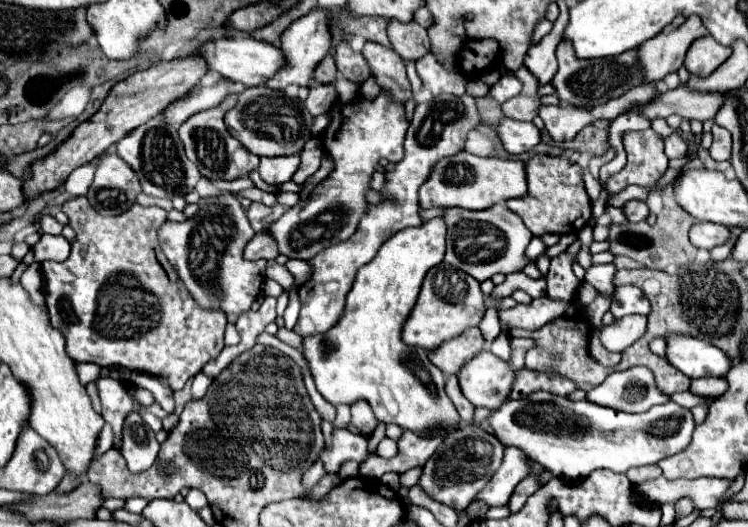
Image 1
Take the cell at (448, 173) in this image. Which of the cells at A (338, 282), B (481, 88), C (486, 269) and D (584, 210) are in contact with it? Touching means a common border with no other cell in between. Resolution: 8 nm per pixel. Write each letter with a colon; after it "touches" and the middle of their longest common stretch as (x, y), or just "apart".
A: touches (429, 174)
B: apart
C: touches (473, 209)
D: touches (526, 185)

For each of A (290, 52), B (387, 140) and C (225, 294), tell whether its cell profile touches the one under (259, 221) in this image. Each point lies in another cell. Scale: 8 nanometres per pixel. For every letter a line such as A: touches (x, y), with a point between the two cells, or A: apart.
A: apart
B: touches (274, 220)
C: touches (249, 222)

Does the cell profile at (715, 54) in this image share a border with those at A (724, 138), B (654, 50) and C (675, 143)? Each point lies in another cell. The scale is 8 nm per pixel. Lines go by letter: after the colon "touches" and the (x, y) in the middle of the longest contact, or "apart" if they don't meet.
A: apart
B: touches (691, 44)
C: apart

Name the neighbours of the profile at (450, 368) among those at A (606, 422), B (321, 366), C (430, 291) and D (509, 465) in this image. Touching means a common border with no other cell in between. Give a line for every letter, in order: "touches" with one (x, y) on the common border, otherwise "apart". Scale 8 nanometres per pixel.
A: apart
B: touches (434, 364)
C: touches (451, 337)
D: apart

